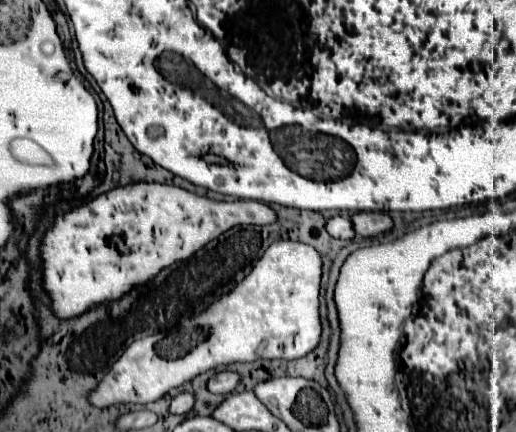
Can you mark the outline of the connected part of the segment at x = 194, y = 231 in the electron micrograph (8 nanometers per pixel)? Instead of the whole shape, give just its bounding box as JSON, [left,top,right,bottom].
[39,181,277,319]

